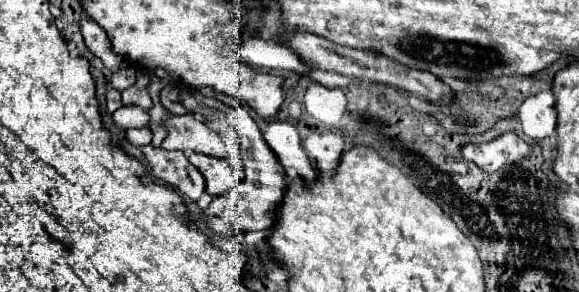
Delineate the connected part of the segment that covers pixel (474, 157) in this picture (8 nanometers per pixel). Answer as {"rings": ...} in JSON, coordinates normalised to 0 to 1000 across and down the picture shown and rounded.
{"rings":[[[865,462],[848,490],[834,490],[834,497],[803,497],[796,510],[800,538],[813,558],[820,558],[827,579],[848,592],[858,586],[862,572],[869,572],[872,558],[893,558],[900,538],[910,538],[917,524],[917,503],[907,503],[907,517],[896,517],[896,503],[889,497],[886,462]]]}

